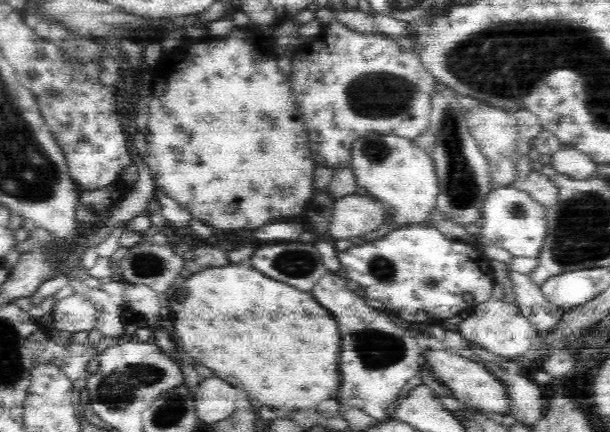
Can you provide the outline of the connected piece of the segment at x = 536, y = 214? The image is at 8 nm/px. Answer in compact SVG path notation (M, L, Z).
M512 184L489 191L481 208L479 226L483 238L491 245L508 250L513 255L537 257L544 248L548 235L546 221L548 208L533 199L529 193L515 188Z

